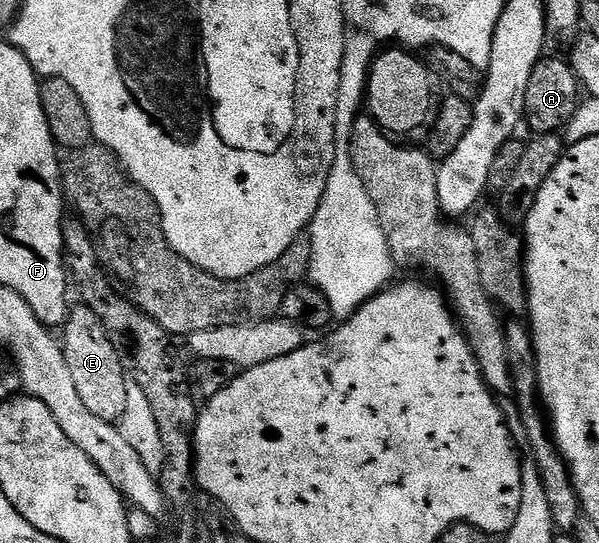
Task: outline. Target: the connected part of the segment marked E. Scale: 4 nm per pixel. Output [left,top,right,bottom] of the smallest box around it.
[62,307,130,423]

